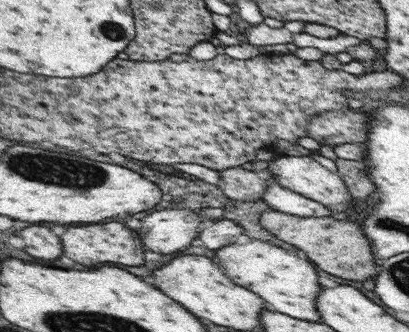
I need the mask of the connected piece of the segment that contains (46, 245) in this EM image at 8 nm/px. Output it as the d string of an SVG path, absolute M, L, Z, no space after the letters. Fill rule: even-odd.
M29 226L23 228L19 234L25 242L25 252L35 258L57 260L63 254L59 238L53 232L49 232L49 228L45 226Z

